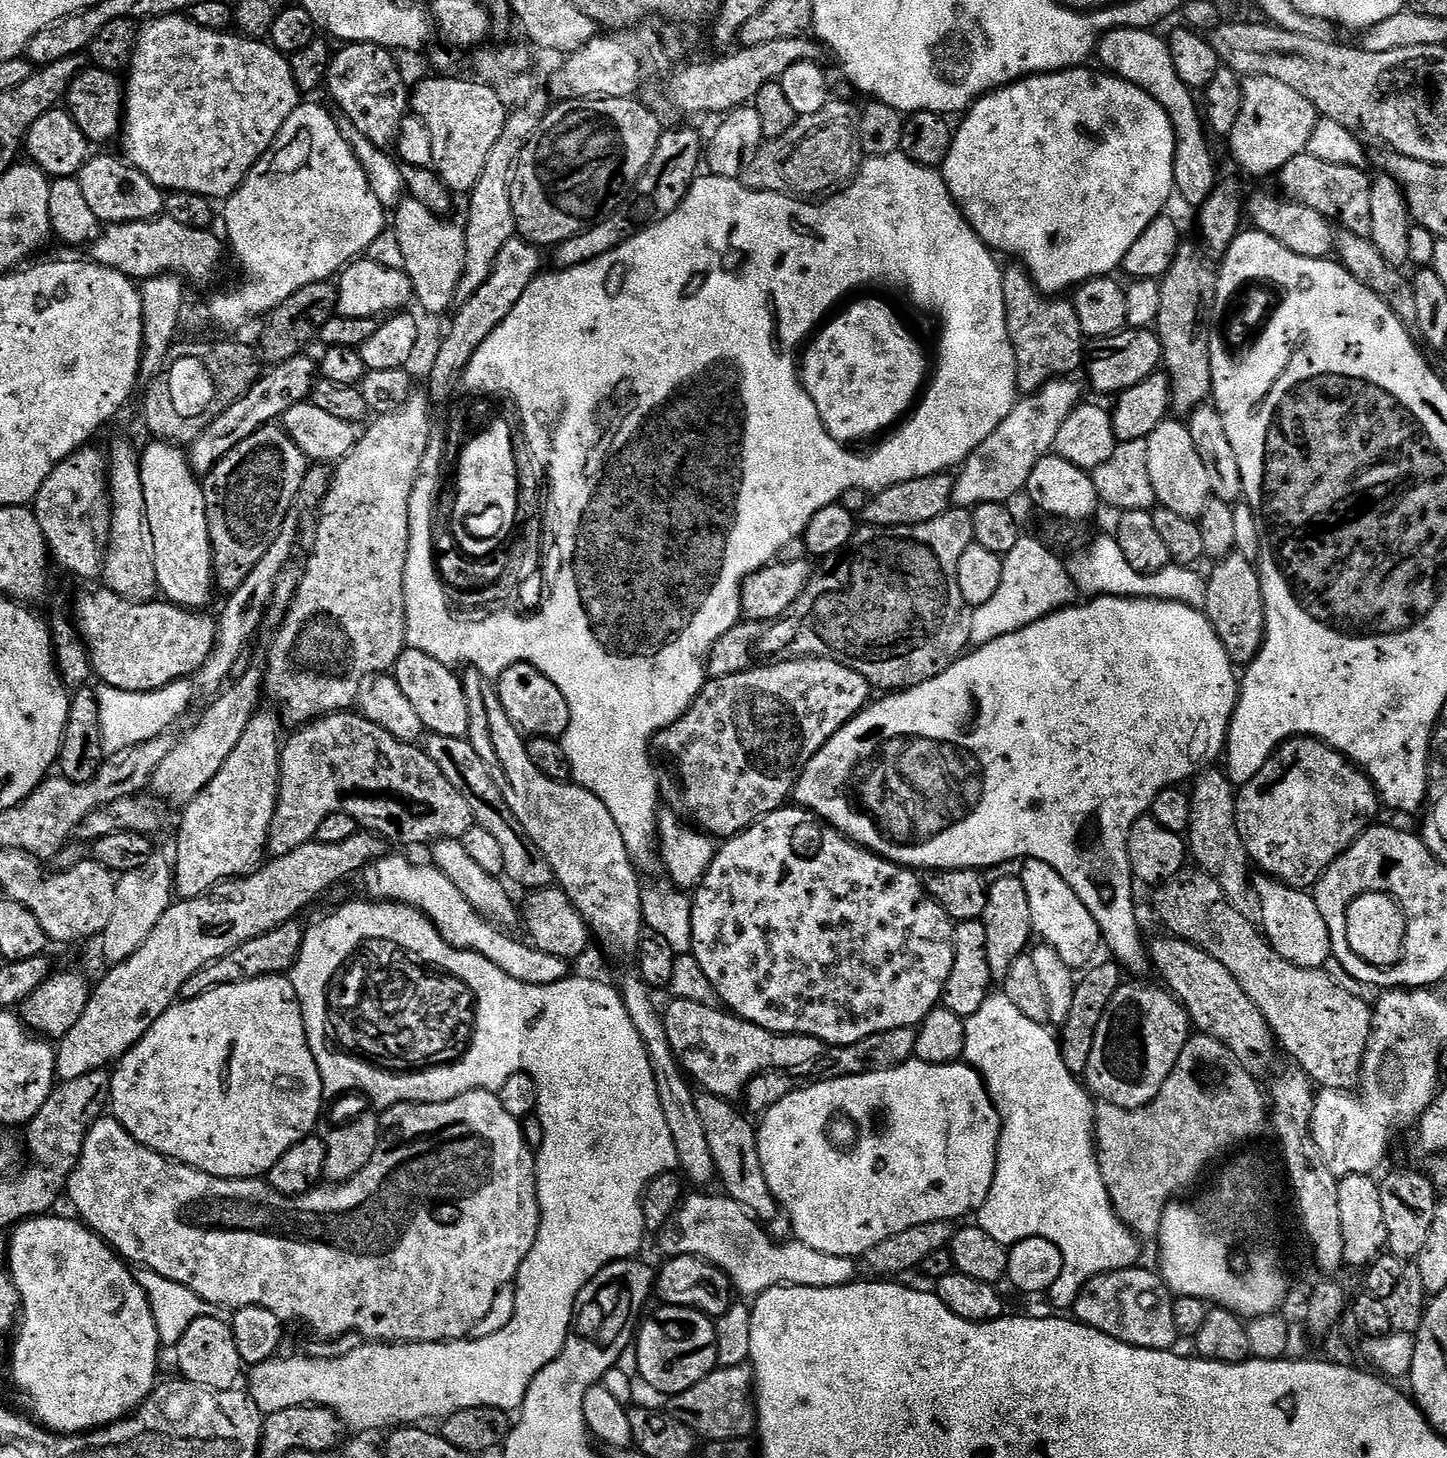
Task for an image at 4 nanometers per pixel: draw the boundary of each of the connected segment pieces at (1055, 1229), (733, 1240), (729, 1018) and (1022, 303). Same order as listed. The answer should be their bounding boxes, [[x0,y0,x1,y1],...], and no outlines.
[[962,994,1141,1309],[658,1194,857,1298],[662,999,826,1098],[1002,262,1086,393]]

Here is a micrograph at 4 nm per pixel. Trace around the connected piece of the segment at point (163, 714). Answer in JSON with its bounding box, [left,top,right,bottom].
[95,679,194,756]

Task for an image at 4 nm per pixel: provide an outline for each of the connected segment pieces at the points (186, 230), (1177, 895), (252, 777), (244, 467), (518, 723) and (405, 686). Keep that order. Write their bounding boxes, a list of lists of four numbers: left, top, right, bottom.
[[90,214,226,285],[1155,866,1373,1090],[174,711,282,900],[203,422,309,593],[494,664,570,740],[394,647,470,738]]

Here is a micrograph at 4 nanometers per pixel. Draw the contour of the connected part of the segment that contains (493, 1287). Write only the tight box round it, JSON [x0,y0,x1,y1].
[66,1090,540,1343]

